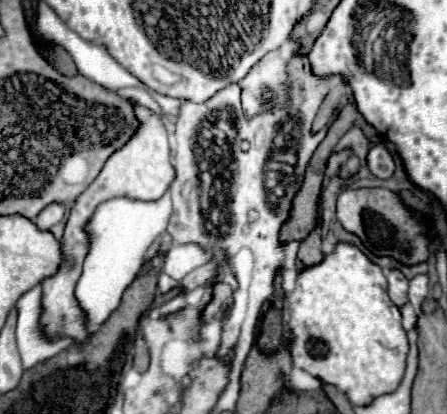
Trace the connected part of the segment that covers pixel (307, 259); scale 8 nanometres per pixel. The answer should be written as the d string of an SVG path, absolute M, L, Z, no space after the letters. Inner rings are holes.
M315 226L311 230L311 234L301 242L299 246L299 254L297 254L297 268L303 270L307 266L317 264L323 258L321 254L321 234L319 234L319 226Z

